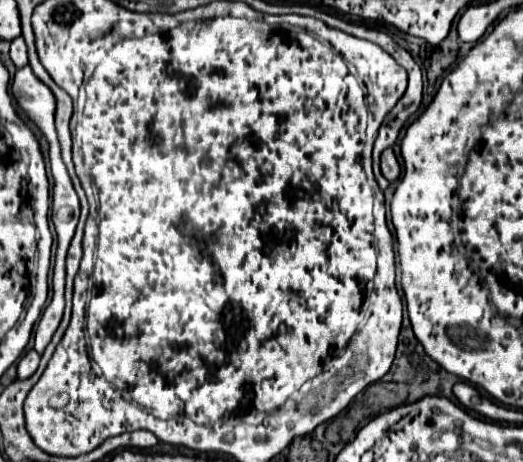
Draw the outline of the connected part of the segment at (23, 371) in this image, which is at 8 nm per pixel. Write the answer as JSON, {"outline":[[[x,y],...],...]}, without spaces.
{"outline":[[[34,348],[28,350],[28,352],[24,354],[24,358],[20,360],[20,364],[18,364],[18,378],[20,378],[20,380],[30,378],[30,376],[36,372],[38,362],[40,362],[40,354],[38,354]]]}

